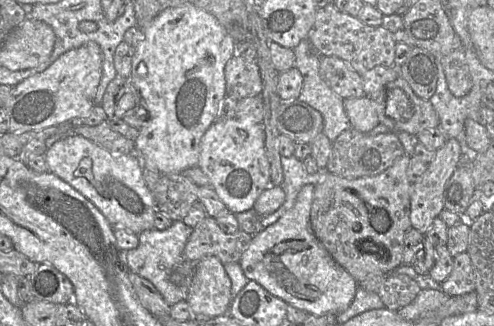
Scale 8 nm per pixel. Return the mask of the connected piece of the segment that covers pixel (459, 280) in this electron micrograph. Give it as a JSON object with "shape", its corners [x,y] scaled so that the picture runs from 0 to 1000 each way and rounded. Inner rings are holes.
{"shape":[[[945,773],[917,788],[917,825],[907,853],[891,874],[893,890],[907,908],[933,908],[962,896],[962,844]]]}

